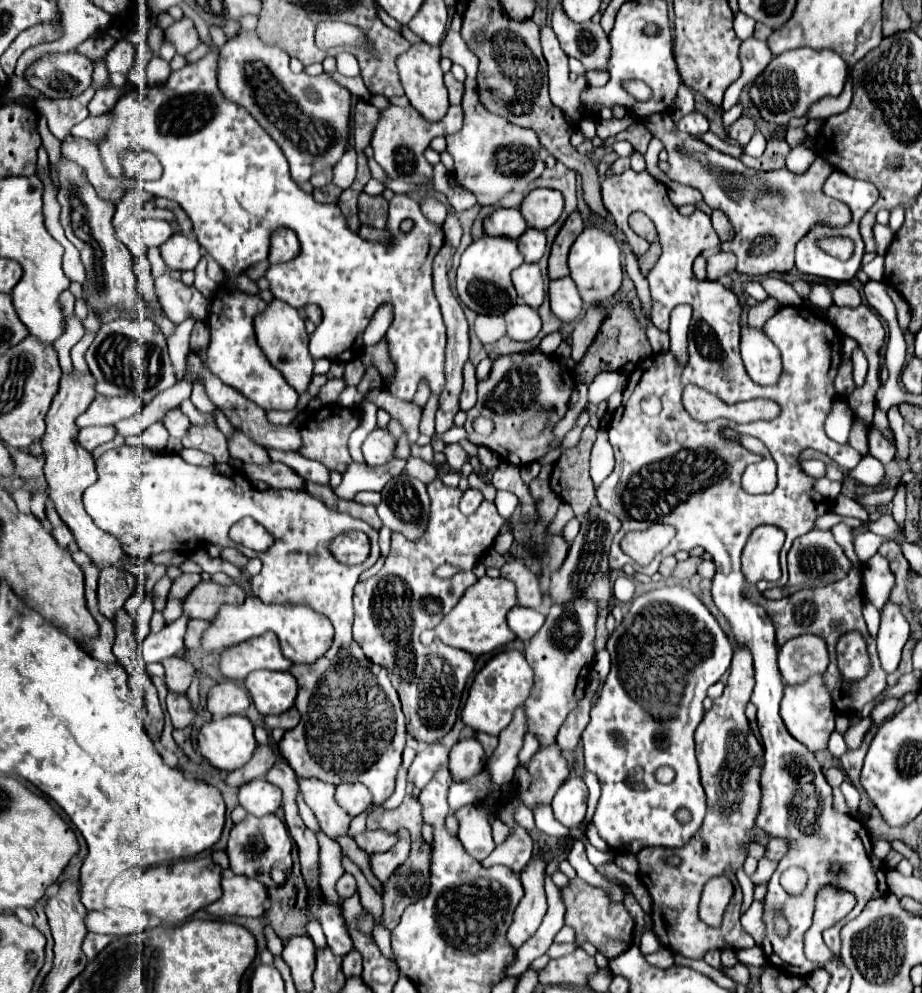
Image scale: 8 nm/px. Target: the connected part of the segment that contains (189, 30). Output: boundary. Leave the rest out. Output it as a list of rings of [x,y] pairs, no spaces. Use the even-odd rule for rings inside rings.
[[[183,16],[181,20],[173,22],[167,30],[165,30],[165,40],[171,42],[177,50],[177,54],[185,56],[187,52],[191,52],[197,44],[199,44],[199,34],[195,30],[195,24],[191,18]]]

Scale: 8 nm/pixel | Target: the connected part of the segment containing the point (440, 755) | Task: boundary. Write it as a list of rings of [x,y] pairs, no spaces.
[[[431,744],[431,746],[423,748],[421,752],[417,752],[413,764],[409,766],[407,780],[413,782],[413,786],[417,790],[423,788],[423,784],[427,784],[431,780],[431,776],[435,774],[437,766],[447,764],[447,756],[449,756],[449,750],[445,746]]]

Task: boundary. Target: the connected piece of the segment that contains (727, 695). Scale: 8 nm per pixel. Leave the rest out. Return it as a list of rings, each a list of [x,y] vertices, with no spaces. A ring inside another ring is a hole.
[[[735,650],[729,668],[729,680],[723,694],[713,700],[713,708],[705,712],[701,724],[695,730],[697,762],[701,770],[701,784],[707,794],[707,816],[701,830],[683,848],[643,848],[637,854],[639,878],[647,886],[653,898],[653,932],[659,936],[663,946],[687,956],[703,958],[711,948],[719,950],[743,950],[753,948],[753,938],[743,930],[739,922],[741,908],[741,888],[735,878],[735,868],[743,864],[745,850],[743,844],[753,840],[755,816],[759,812],[761,788],[759,776],[763,768],[763,748],[757,742],[749,720],[745,716],[745,706],[753,692],[753,660],[747,650]],[[667,858],[681,858],[679,866],[667,864]],[[725,874],[735,884],[735,902],[729,902],[723,922],[719,928],[711,928],[701,922],[697,914],[701,890],[711,876]]]

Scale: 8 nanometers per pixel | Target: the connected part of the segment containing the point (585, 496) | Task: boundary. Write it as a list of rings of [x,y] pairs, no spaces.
[[[585,426],[581,442],[559,456],[549,478],[553,492],[573,508],[577,518],[583,518],[595,504],[595,486],[589,476],[589,454],[595,432],[593,426]]]

